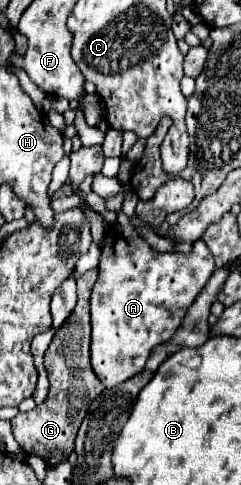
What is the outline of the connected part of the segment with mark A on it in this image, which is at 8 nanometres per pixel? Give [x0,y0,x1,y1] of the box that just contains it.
[90,225,214,389]

